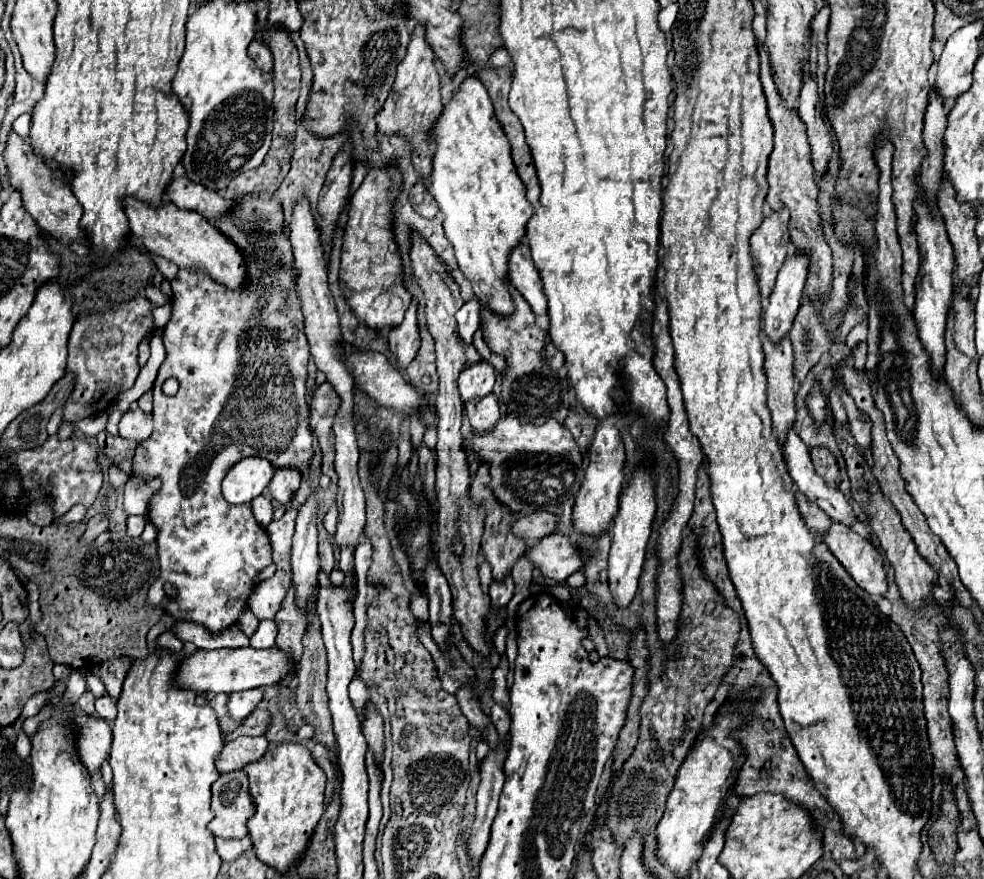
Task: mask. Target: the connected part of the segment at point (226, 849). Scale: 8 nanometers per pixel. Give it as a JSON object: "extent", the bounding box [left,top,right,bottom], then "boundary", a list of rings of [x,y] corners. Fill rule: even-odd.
{"extent":[216,836,252,862],"boundary":[[[248,836],[242,840],[216,838],[216,848],[218,848],[218,854],[224,862],[232,862],[232,860],[238,860],[244,854],[244,850],[252,848],[252,840]]]}

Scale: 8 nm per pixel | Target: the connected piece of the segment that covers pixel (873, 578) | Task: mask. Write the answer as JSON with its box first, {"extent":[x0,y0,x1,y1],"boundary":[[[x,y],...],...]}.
{"extent":[822,522,886,596],"boundary":[[[832,522],[832,526],[822,534],[822,540],[862,590],[870,596],[884,596],[886,572],[882,556],[870,540],[840,522]]]}

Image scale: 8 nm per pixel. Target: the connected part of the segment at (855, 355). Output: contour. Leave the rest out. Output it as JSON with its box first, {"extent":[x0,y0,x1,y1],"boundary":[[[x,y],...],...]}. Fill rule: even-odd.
{"extent":[850,344,866,370],"boundary":[[[858,344],[856,348],[850,350],[850,358],[854,360],[854,368],[856,370],[864,370],[864,362],[866,362],[866,344]]]}

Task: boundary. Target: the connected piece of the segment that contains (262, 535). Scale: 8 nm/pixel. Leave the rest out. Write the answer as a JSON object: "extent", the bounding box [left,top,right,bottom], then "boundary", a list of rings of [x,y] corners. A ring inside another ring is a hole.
{"extent":[132,198,312,634],"boundary":[[[242,198],[236,202],[236,212],[228,214],[228,218],[220,218],[220,222],[216,222],[216,228],[224,230],[224,234],[228,234],[228,238],[232,238],[242,250],[244,250],[244,258],[248,258],[248,270],[252,270],[252,274],[262,274],[262,284],[256,284],[252,290],[244,292],[244,294],[236,294],[236,292],[228,292],[224,290],[224,286],[220,286],[218,282],[212,282],[212,278],[208,278],[208,274],[196,274],[190,270],[180,270],[176,274],[176,278],[172,280],[172,318],[164,328],[164,346],[166,346],[166,360],[162,362],[156,382],[154,382],[154,432],[150,438],[146,438],[144,442],[140,442],[136,446],[136,454],[134,454],[134,462],[132,462],[132,474],[144,480],[152,480],[158,478],[162,482],[160,490],[154,492],[154,496],[150,498],[150,506],[148,506],[148,518],[150,522],[158,528],[158,560],[160,560],[160,576],[156,578],[156,582],[150,586],[148,590],[148,604],[162,608],[166,614],[170,614],[174,620],[188,620],[188,622],[196,622],[200,626],[204,626],[210,634],[220,634],[222,630],[230,628],[232,624],[236,624],[242,616],[242,612],[248,608],[248,598],[254,592],[254,588],[258,586],[258,574],[272,564],[272,544],[268,538],[266,528],[262,528],[254,514],[250,504],[238,504],[232,506],[224,500],[220,484],[226,476],[226,472],[242,458],[246,456],[256,456],[256,450],[300,450],[300,472],[302,476],[308,470],[308,462],[312,458],[312,434],[310,434],[310,424],[308,424],[308,402],[306,402],[306,366],[308,366],[308,358],[310,358],[310,350],[308,350],[308,340],[304,334],[304,320],[302,320],[302,312],[300,308],[290,308],[284,310],[284,288],[290,290],[288,296],[296,296],[292,294],[292,248],[286,236],[282,236],[282,228],[284,228],[284,218],[282,218],[282,206],[278,200],[274,198]],[[282,362],[288,370],[288,378],[284,378],[282,374]],[[174,376],[180,382],[180,390],[176,396],[166,396],[162,392],[162,384],[166,378]],[[208,446],[224,446],[224,450],[212,450],[212,454],[208,454]],[[164,582],[172,582],[178,588],[178,598],[176,600],[166,600],[164,594]]]}

